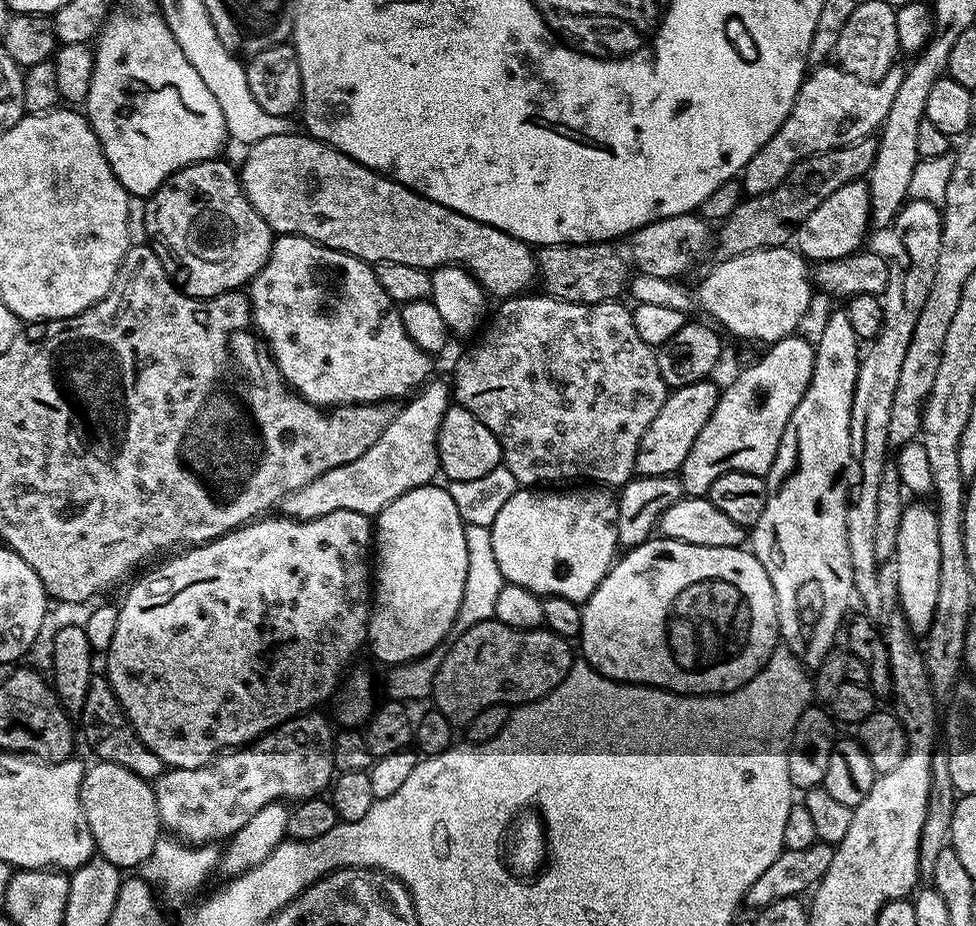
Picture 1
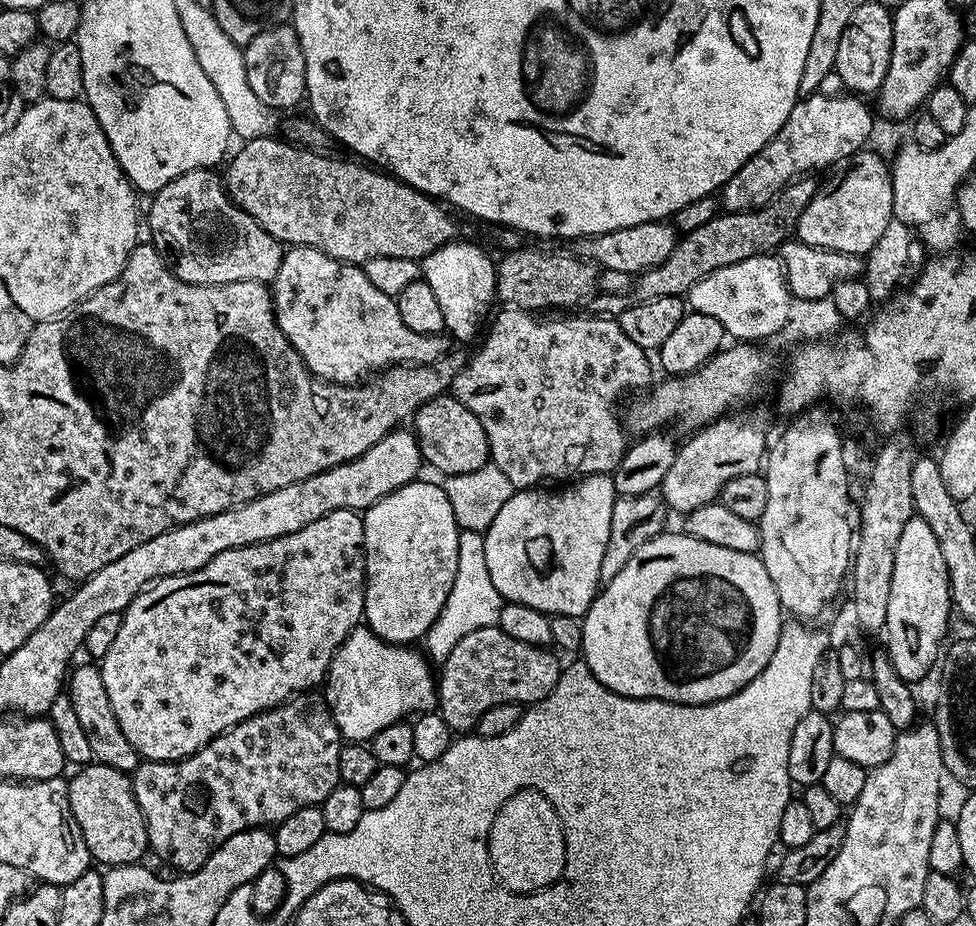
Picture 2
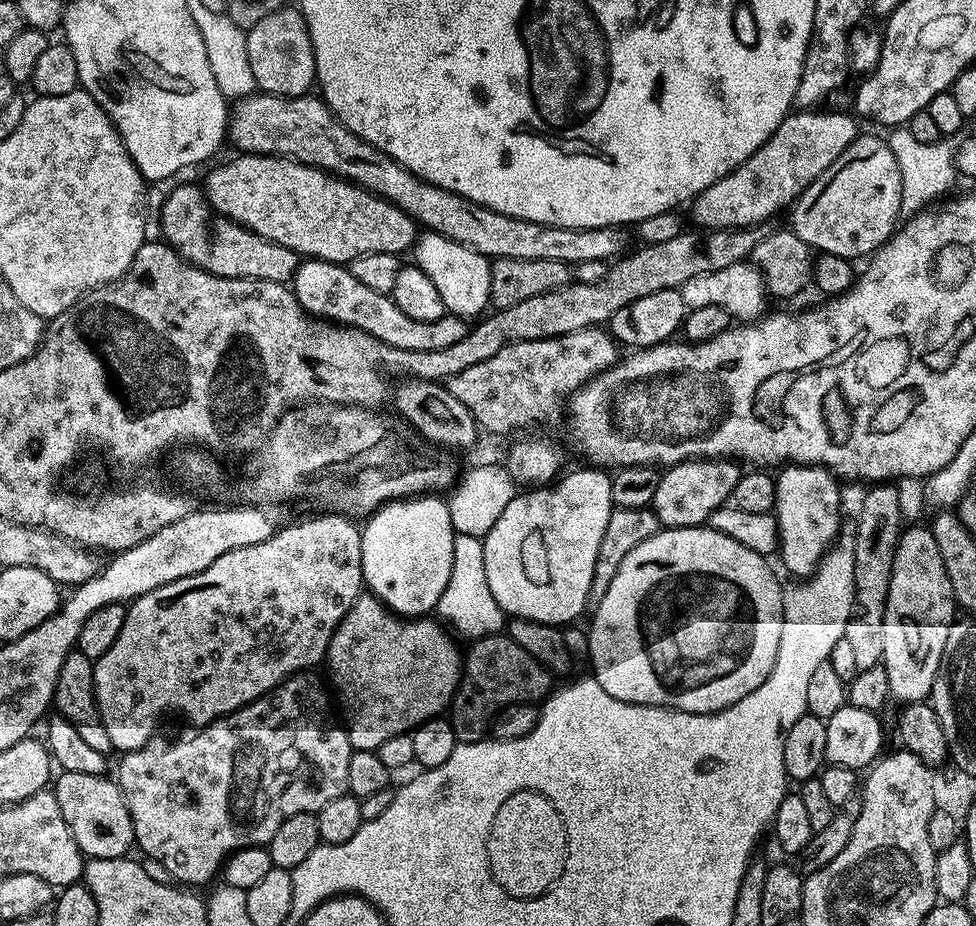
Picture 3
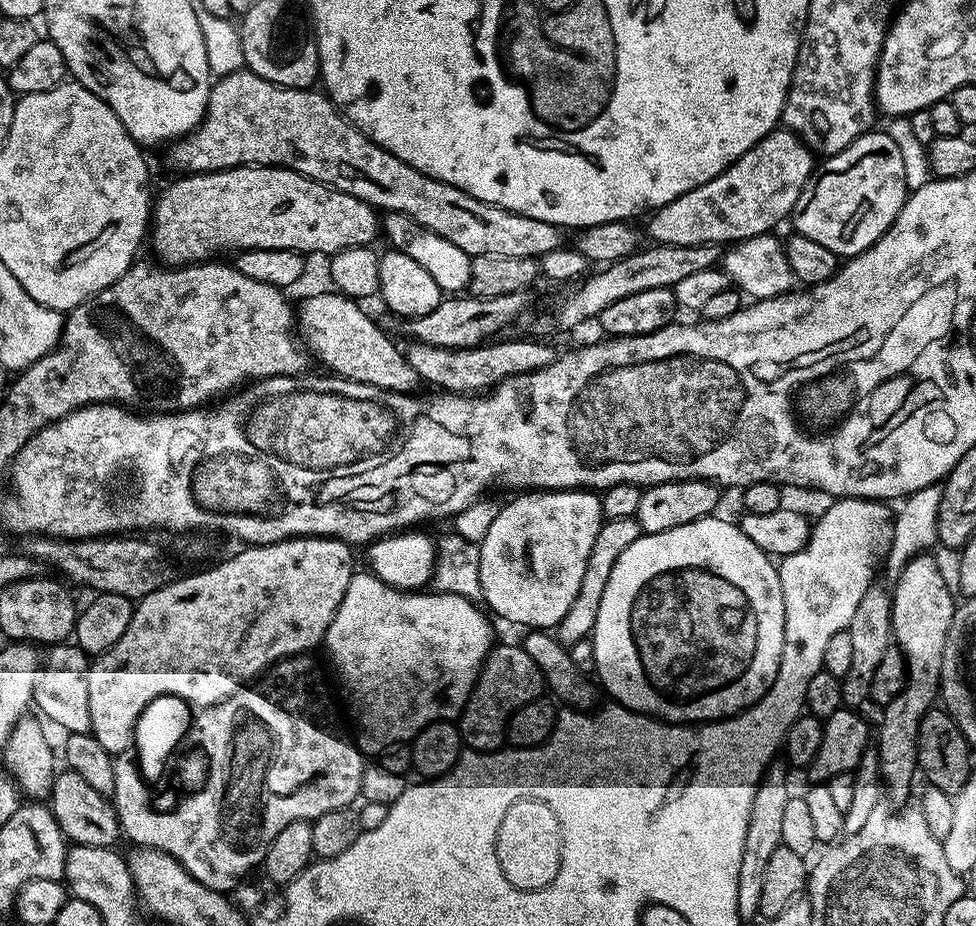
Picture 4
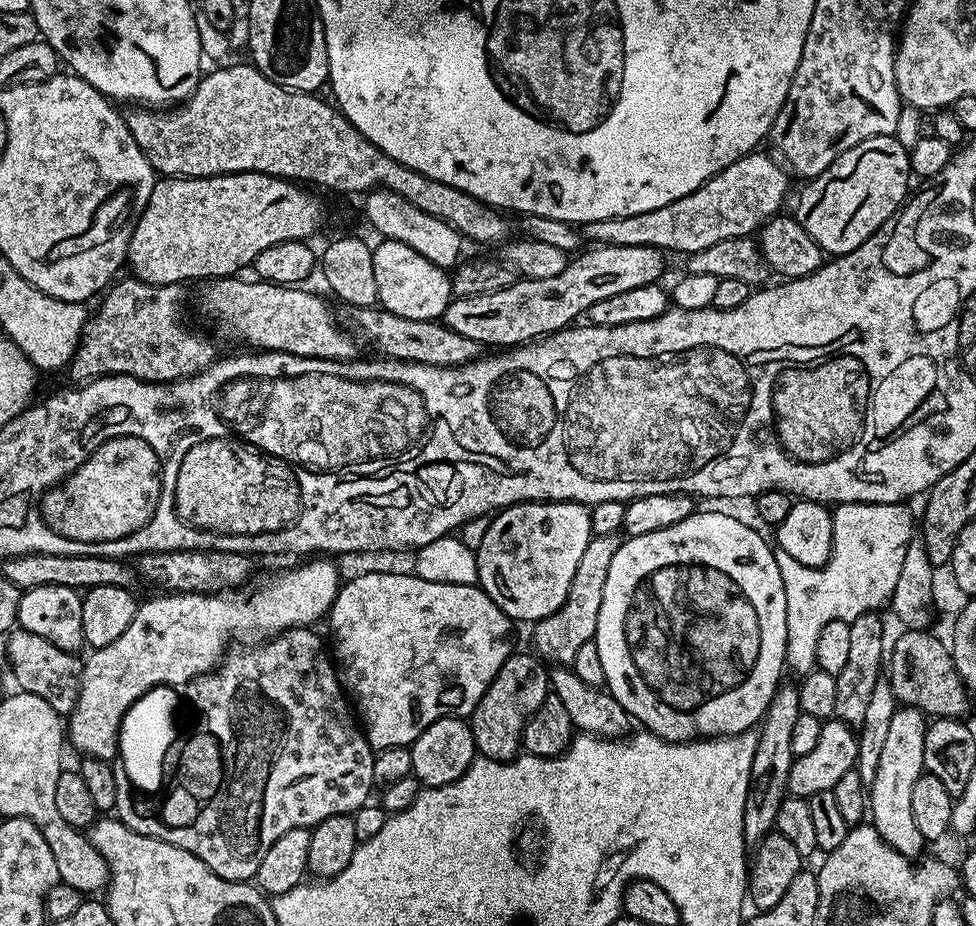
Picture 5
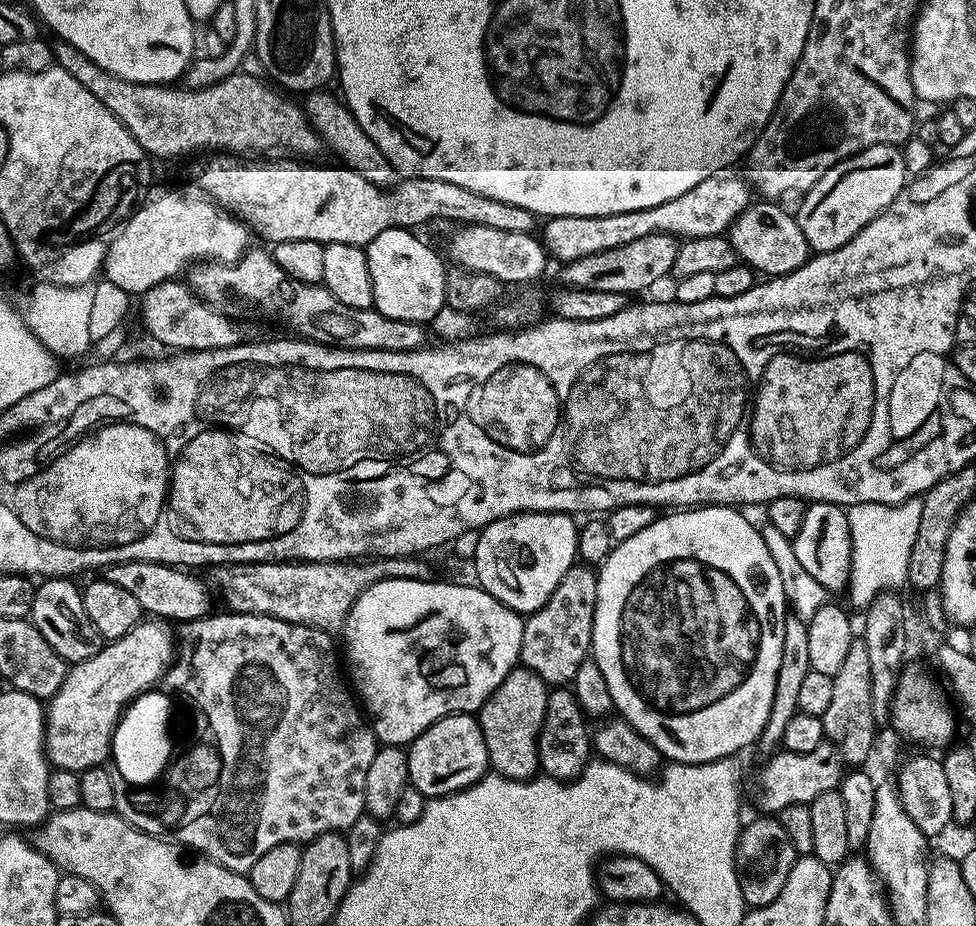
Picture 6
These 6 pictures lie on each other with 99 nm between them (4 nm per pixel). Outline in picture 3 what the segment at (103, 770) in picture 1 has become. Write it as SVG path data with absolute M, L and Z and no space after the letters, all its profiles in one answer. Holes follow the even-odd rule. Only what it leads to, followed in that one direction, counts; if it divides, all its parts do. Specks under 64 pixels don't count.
M60 772L54 780L58 810L62 810L62 818L66 818L66 826L70 826L70 834L76 845L85 857L93 860L128 856L136 843L130 810L124 801L124 792L120 789L119 783L110 777L108 774L99 776Z

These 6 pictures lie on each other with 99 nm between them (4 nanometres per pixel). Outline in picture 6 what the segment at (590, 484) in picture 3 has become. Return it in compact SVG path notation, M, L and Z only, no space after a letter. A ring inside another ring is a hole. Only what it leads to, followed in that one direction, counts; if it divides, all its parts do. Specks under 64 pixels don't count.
M516 512L513 516L504 516L501 520L479 529L478 550L474 567L479 587L483 588L494 598L498 598L506 607L515 612L527 614L537 612L554 594L558 582L577 563L576 533L578 524L567 512Z

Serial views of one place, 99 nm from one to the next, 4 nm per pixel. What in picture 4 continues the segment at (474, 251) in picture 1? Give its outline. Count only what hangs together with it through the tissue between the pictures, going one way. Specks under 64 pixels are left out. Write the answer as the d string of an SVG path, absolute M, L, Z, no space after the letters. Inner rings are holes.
M227 168L221 172L194 172L191 174L181 175L180 180L176 180L160 197L155 197L154 207L150 212L150 244L152 240L152 248L156 251L155 259L165 266L183 266L186 264L198 264L201 262L211 261L219 252L239 253L241 250L249 248L261 248L262 250L282 250L283 248L293 248L295 252L301 254L309 254L308 252L325 252L331 254L341 252L347 248L363 248L373 243L372 239L382 232L382 220L378 215L377 209L371 204L362 202L358 198L354 198L350 194L346 194L337 188L326 186L317 180L306 178L302 174L298 174L289 168Z

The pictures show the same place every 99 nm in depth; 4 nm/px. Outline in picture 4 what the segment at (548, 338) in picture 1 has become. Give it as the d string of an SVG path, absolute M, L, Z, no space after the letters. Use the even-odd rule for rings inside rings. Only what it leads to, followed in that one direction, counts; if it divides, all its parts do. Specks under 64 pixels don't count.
M501 339L499 342L479 344L477 348L439 348L412 342L409 343L409 348L406 348L406 355L410 366L414 366L425 385L433 384L436 387L433 389L453 394L480 394L495 388L506 378L521 376L524 372L535 372L537 368L546 368L552 363L554 352L544 345L547 343L527 339Z

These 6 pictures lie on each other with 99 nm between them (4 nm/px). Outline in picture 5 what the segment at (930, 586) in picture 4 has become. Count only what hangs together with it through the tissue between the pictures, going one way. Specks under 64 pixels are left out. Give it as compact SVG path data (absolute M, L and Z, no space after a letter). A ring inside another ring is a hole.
M897 707L878 761L878 774L874 774L874 782L868 792L872 827L878 830L878 834L898 854L909 858L919 857L919 852L926 847L922 830L918 830L918 822L914 822L914 809L910 797L914 791L914 782L918 782L918 778L925 775L924 735L927 729L926 717L919 708Z

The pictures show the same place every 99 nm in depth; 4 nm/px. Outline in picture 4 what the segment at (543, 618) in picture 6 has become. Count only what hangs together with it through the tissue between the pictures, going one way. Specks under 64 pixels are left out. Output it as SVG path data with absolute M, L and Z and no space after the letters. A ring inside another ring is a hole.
M635 516L605 519L600 525L598 538L594 538L594 547L590 549L590 558L586 562L586 574L582 574L582 586L578 586L578 598L574 598L570 610L566 610L566 618L562 618L562 622L555 626L554 635L558 642L570 646L591 637L598 622L598 606L602 602L602 594L606 594L606 582L610 582L610 570L614 570L614 562L622 558L626 546L630 546L630 542L637 540L641 534L640 524Z

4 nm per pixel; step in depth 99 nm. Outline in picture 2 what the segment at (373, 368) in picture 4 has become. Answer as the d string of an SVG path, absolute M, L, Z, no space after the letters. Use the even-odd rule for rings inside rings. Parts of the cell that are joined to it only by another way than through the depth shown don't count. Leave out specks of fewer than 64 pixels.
M451 394L434 398L430 402L426 402L426 406L418 409L414 417L414 431L416 440L420 444L423 463L427 467L429 464L430 467L437 468L444 476L470 474L470 470L478 470L484 464L489 463L488 439L486 430L482 430L482 422L478 422L478 418L474 418L474 414L470 414L470 410L466 410L466 406L462 406L462 402L458 402Z

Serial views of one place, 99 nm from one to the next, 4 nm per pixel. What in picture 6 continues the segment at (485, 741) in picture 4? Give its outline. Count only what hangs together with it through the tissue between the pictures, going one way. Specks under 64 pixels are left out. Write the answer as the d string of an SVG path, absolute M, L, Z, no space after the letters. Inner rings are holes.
M517 666L510 674L506 674L503 682L488 695L488 700L478 709L478 719L482 738L486 738L486 754L491 771L497 776L504 776L507 780L531 780L540 772L538 758L538 738L542 730L542 722L546 718L546 702L550 685L534 670Z

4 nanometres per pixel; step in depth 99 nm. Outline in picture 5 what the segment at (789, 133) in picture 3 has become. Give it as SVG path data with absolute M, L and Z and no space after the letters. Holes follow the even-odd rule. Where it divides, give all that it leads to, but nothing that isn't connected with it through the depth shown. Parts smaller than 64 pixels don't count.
M757 150L738 158L738 162L726 166L726 170L698 186L698 190L686 194L686 198L678 198L658 210L646 210L646 214L630 214L613 220L595 220L583 225L583 239L600 246L650 246L669 253L691 254L706 250L706 246L714 246L714 242L722 242L726 238L751 237L783 209L780 207L788 196L789 173L779 159L769 156L764 150Z

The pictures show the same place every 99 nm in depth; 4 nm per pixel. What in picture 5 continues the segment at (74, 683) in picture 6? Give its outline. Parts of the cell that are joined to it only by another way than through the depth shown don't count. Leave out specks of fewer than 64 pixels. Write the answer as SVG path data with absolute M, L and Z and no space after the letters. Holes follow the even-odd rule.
M308 558L300 564L297 568L288 568L285 572L280 572L277 576L268 576L261 582L257 588L252 589L250 592L245 590L234 590L229 594L205 594L202 592L178 592L175 594L156 594L153 600L148 600L137 607L134 614L134 622L130 622L130 626L126 626L126 631L113 642L110 646L102 646L95 649L91 653L92 657L89 660L83 661L80 670L80 693L76 699L74 710L67 713L66 716L66 740L69 745L72 744L81 753L79 754L84 758L91 758L93 760L106 760L109 762L117 759L120 751L120 723L126 714L126 710L130 710L130 706L134 706L134 702L138 702L138 698L142 698L142 694L146 694L151 688L163 688L165 686L186 686L191 680L195 680L197 676L204 676L207 672L212 671L221 663L222 657L225 655L228 643L231 642L235 636L260 636L256 638L271 638L279 636L280 633L288 631L290 628L307 628L315 625L315 620L320 620L329 615L332 611L332 603L336 597L337 592L340 590L342 583L342 575L336 569L336 564L332 558Z

